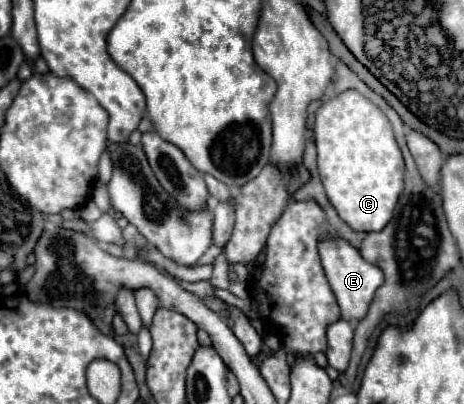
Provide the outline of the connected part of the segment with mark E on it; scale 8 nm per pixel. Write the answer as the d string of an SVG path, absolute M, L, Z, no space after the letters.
M333 239L333 241L321 241L319 253L323 261L325 275L329 279L329 285L337 297L337 303L341 307L341 319L345 321L361 321L373 301L375 291L383 285L383 271L375 265L369 265L361 253L351 247L345 239Z

